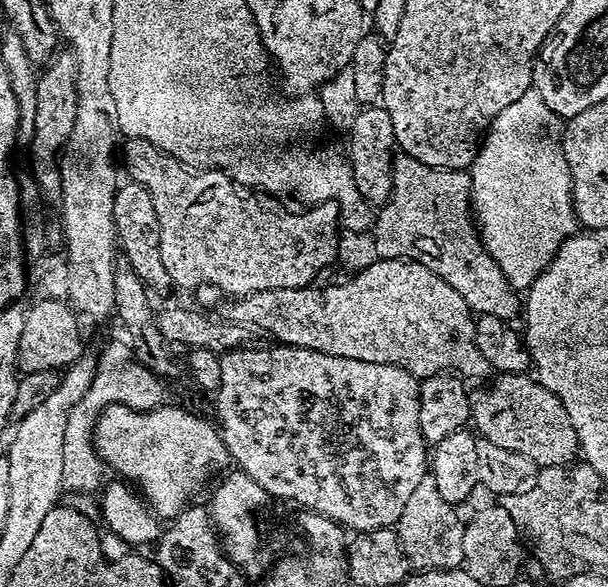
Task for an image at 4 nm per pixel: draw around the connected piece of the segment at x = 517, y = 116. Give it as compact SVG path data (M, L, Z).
M534 87L529 88L517 103L509 103L509 107L493 119L469 170L473 209L483 243L516 291L531 288L555 258L565 238L572 236L577 229L575 204L571 202L571 172L563 150L563 126L559 116L549 111L545 99L537 95Z

